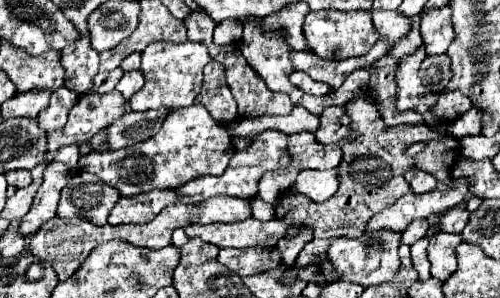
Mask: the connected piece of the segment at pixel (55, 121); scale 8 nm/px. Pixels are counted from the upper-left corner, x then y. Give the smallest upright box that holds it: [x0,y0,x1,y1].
[38,88,78,132]

